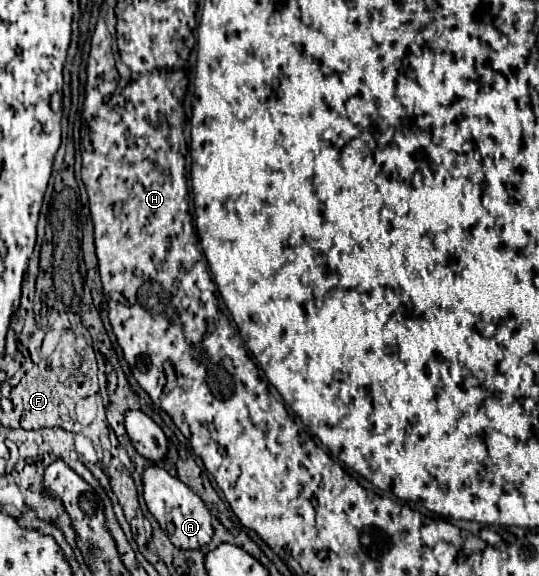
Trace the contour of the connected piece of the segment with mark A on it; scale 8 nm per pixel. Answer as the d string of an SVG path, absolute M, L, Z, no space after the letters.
M150 464L144 470L144 500L152 516L160 522L160 528L168 534L174 546L184 550L194 550L210 544L214 528L212 528L212 516L206 504L178 478L170 476L162 466Z

